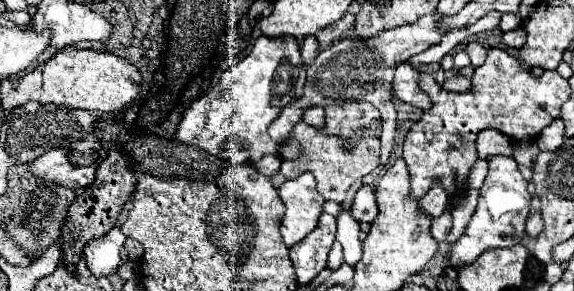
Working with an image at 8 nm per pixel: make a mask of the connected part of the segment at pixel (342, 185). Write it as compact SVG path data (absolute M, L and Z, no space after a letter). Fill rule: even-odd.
M347 102L343 106L327 106L323 128L311 128L303 120L293 126L291 142L297 142L303 152L299 152L295 160L283 160L281 172L285 178L311 172L317 180L317 190L325 200L343 202L347 190L379 164L379 138L375 138L379 132L380 114L371 103ZM345 142L349 142L351 148L347 148Z

